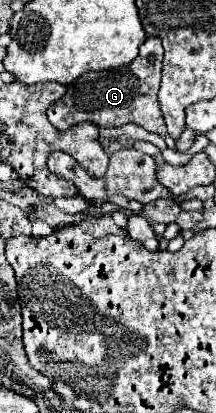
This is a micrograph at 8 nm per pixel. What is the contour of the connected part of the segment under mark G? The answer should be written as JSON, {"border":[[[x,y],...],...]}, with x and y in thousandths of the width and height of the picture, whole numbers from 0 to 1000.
{"border":[[[685,90],[648,109],[648,133],[602,157],[509,172],[426,172],[315,206],[315,225],[222,264],[222,288],[278,317],[306,317],[352,298],[417,293],[454,308],[565,308],[583,298],[630,298],[676,317],[769,327],[769,303],[722,245],[722,225],[741,215],[741,177],[750,104],[731,90]]]}

